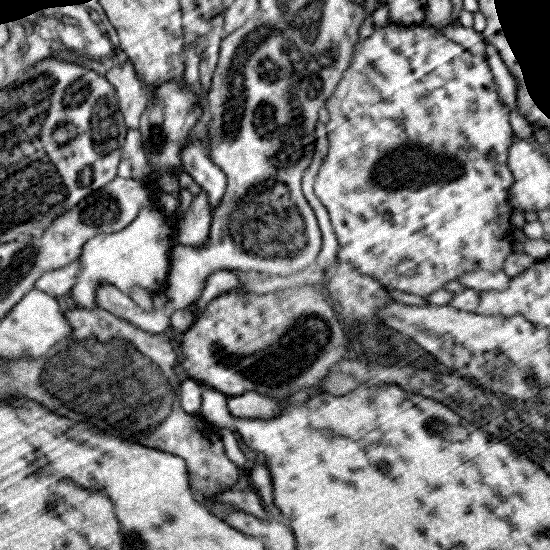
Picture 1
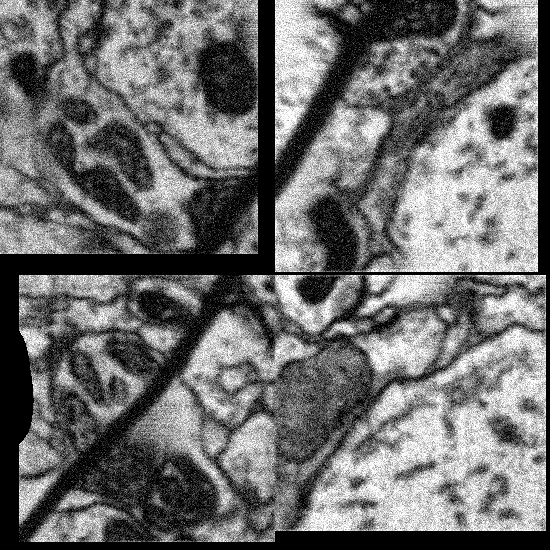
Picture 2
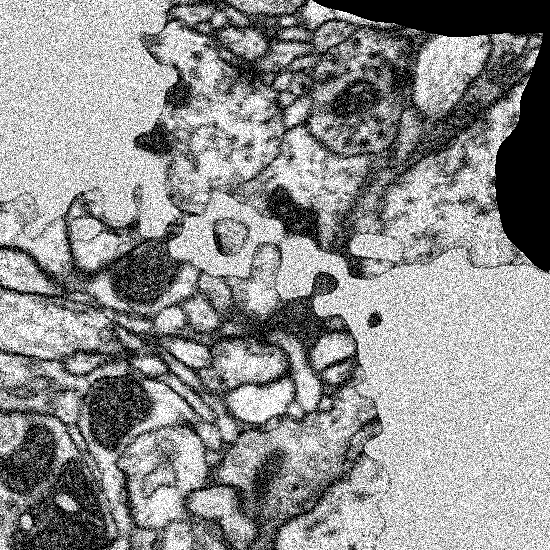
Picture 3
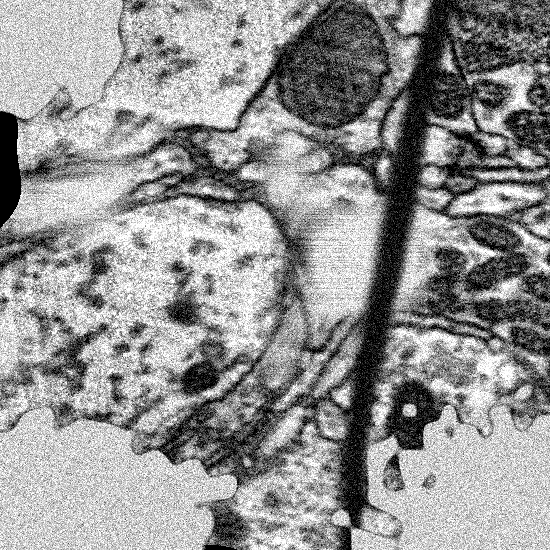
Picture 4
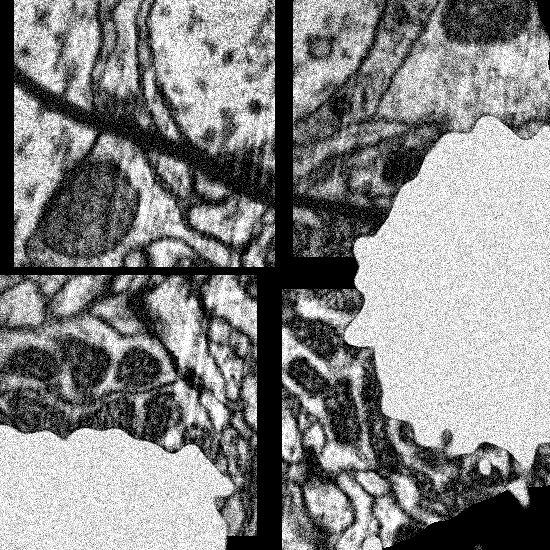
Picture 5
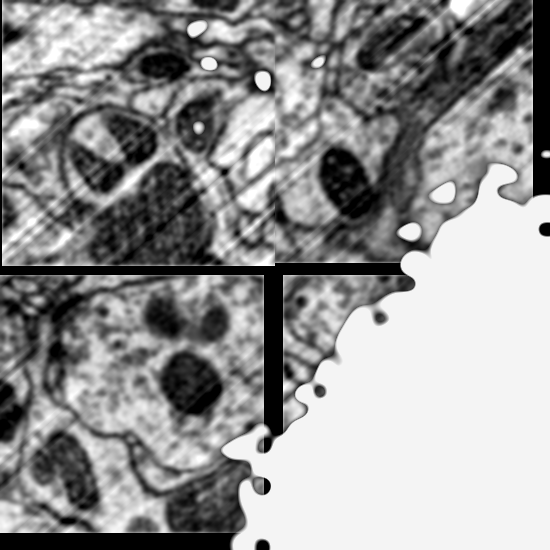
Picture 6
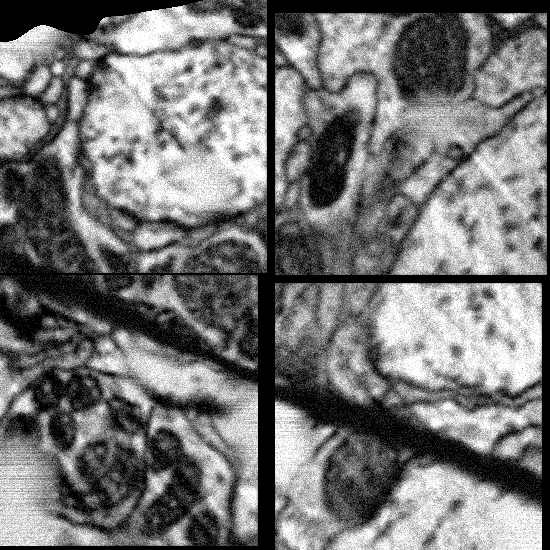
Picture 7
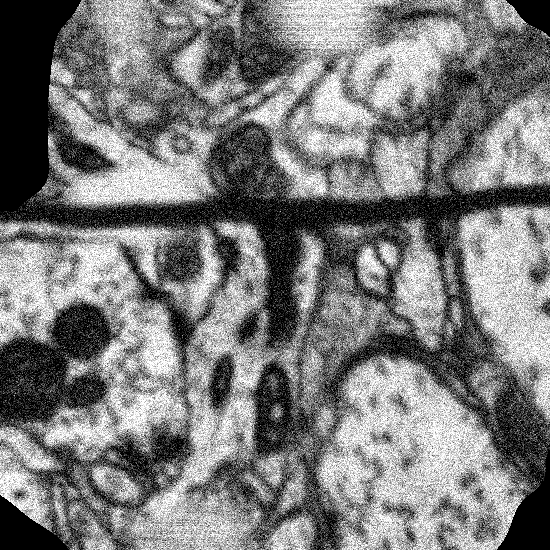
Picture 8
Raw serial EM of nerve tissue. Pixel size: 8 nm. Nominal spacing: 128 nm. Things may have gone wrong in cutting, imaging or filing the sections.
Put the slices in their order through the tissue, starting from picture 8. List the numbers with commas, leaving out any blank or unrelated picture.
8, 3, 6, 2, 1, 4, 5, 7

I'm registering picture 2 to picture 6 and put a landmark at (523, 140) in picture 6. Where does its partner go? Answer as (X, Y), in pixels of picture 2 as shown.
(533, 157)

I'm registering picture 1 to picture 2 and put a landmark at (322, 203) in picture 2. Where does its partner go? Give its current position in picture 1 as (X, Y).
(312, 337)

